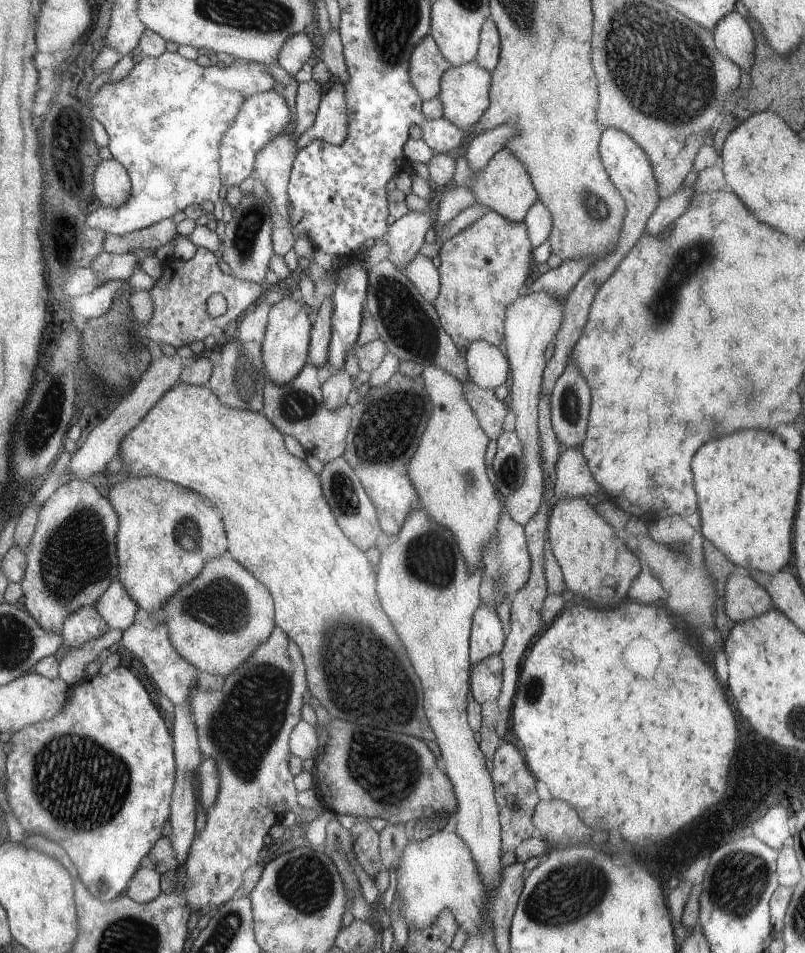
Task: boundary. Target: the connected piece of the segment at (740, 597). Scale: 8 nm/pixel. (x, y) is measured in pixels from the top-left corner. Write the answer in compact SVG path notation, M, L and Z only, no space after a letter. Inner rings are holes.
M733 572L725 580L724 613L733 622L761 616L773 608L771 597L749 574Z

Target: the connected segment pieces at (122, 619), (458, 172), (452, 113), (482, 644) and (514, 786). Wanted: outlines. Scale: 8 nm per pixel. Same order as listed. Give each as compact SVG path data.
M117 578L105 588L105 592L99 596L93 607L109 628L121 631L132 626L133 614L138 608Z
M502 148L495 152L489 162L477 172L471 172L471 168L467 166L464 156L455 156L451 184L465 186L467 190L473 192L475 203L481 204L481 206L496 212L505 220L515 223L521 222L525 218L527 210L538 200L535 189L531 184L530 176L525 172L525 167L507 148Z
M473 60L463 66L449 67L439 80L439 92L437 100L441 102L442 117L449 120L453 126L466 132L469 126L473 126L485 109L490 105L489 86L491 75L488 70L483 70Z
M481 601L473 612L469 634L469 664L475 666L485 656L499 654L503 648L503 628L495 608Z
M511 742L500 743L491 758L491 782L494 788L495 802L498 806L500 824L501 853L514 852L522 840L536 835L536 828L531 822L534 806L539 802L535 791L536 779L528 770L522 753Z

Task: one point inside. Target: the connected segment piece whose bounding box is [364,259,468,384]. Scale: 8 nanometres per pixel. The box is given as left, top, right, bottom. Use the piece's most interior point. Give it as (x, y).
(407, 324)

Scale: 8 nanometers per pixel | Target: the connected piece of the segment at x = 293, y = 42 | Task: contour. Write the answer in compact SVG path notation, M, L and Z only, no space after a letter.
M301 31L285 39L277 54L276 63L285 72L294 75L305 62L309 61L311 52L313 52L313 46L305 33Z

